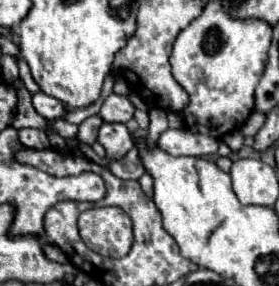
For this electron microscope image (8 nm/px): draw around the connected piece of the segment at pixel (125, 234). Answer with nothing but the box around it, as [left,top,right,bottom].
[79,207,133,257]

